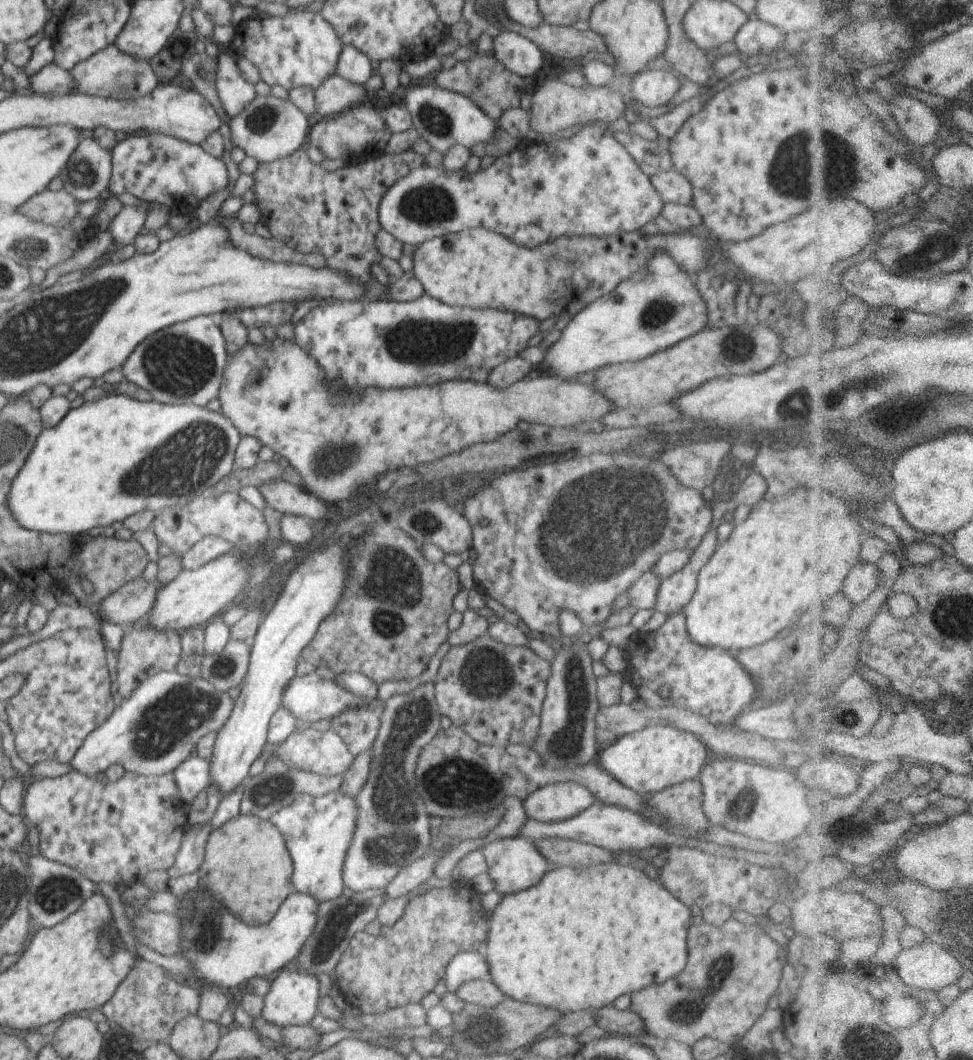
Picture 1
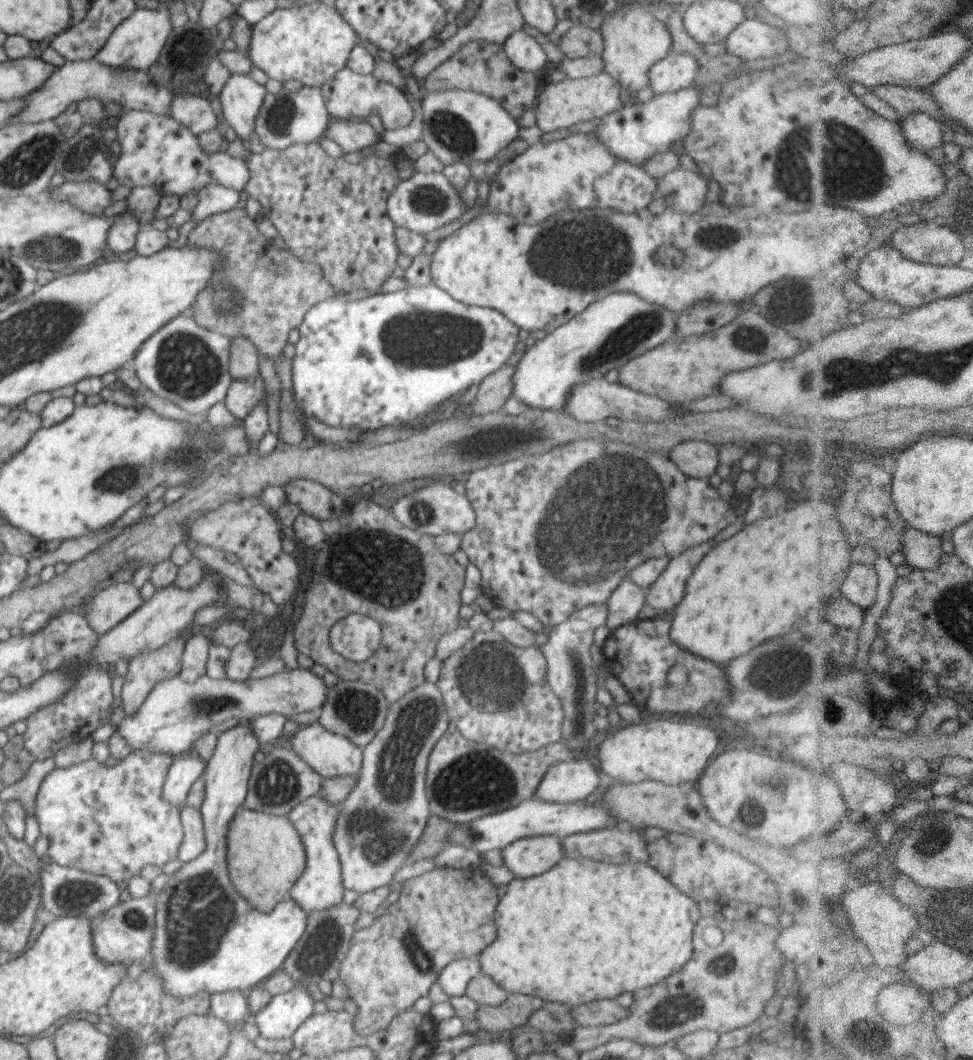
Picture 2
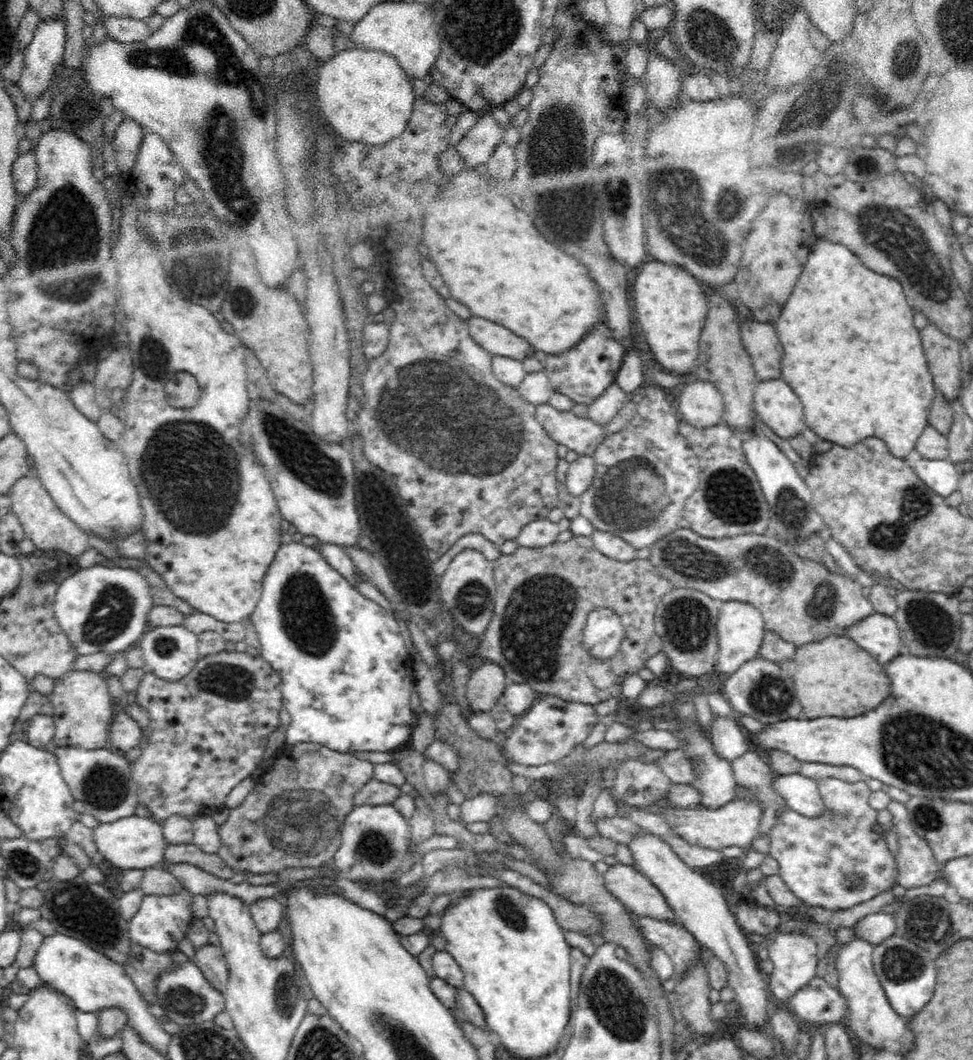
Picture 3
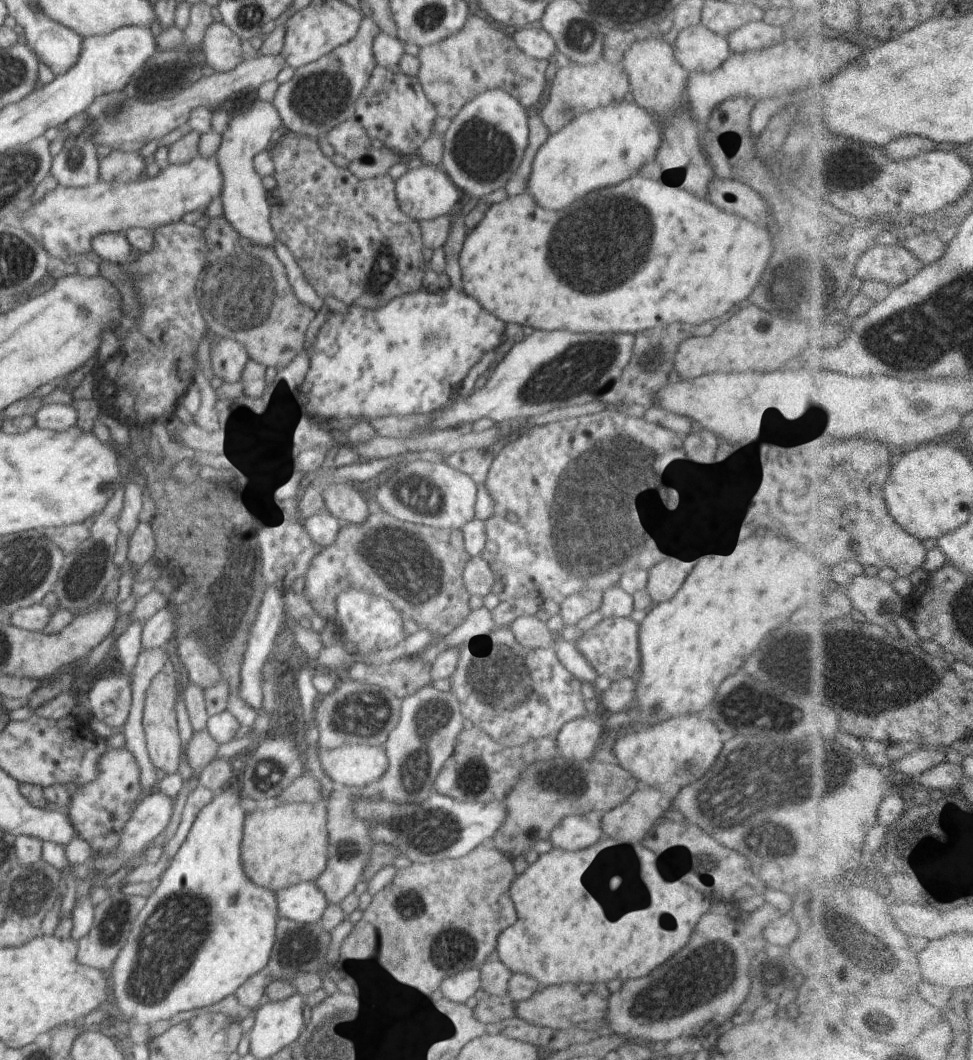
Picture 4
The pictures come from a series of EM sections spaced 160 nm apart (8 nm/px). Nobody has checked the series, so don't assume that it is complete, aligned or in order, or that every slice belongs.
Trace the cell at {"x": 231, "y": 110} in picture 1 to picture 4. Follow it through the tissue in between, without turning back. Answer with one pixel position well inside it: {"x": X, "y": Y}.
{"x": 246, "y": 204}

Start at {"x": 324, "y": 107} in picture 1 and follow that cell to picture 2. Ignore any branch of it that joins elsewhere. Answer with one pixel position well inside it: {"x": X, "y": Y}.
{"x": 349, "y": 96}

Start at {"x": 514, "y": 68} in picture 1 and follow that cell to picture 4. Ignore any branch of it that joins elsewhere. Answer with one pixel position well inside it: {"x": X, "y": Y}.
{"x": 536, "y": 42}

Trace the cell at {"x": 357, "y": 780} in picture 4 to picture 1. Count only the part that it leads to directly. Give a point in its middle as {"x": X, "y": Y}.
{"x": 323, "y": 753}

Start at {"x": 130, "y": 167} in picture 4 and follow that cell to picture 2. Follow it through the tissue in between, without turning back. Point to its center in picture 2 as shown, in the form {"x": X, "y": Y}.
{"x": 91, "y": 197}

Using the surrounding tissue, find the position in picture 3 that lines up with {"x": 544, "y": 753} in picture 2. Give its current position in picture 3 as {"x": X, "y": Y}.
{"x": 696, "y": 433}

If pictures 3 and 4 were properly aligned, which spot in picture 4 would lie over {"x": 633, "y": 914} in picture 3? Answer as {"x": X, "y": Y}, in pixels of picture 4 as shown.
{"x": 82, "y": 605}

